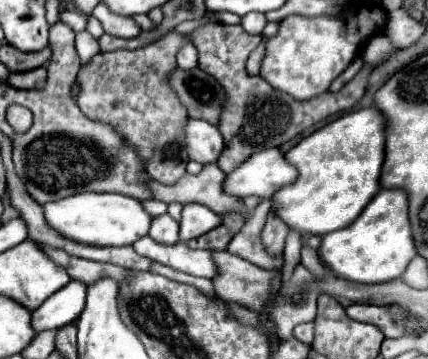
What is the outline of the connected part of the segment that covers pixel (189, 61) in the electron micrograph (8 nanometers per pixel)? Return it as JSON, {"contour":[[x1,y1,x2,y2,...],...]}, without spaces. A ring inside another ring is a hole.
{"contour":[[187,44,177,54,177,64,181,70,193,70,197,68,197,50,193,44]]}

